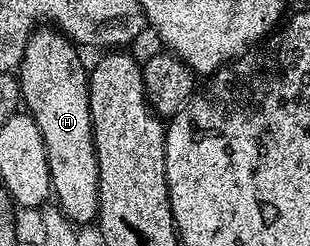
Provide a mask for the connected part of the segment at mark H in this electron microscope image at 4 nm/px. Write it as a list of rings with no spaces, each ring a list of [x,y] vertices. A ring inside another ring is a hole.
[[[56,27],[34,29],[25,44],[19,66],[21,99],[43,135],[47,151],[51,193],[62,213],[78,226],[97,221],[99,163],[93,145],[93,124],[89,106],[89,75],[81,62],[78,46]]]

